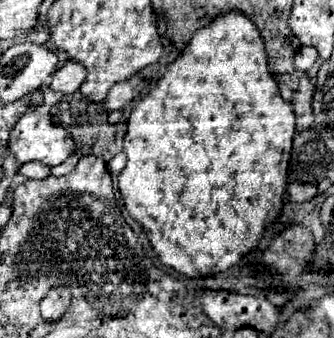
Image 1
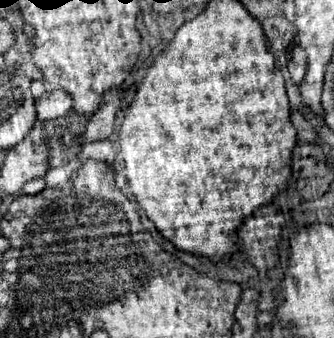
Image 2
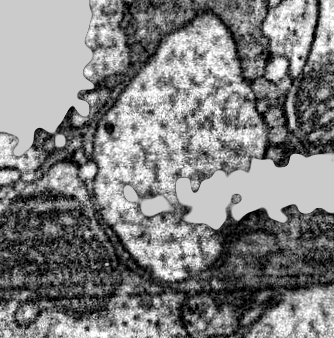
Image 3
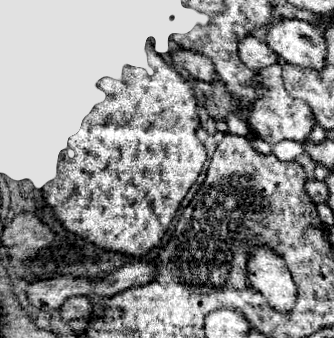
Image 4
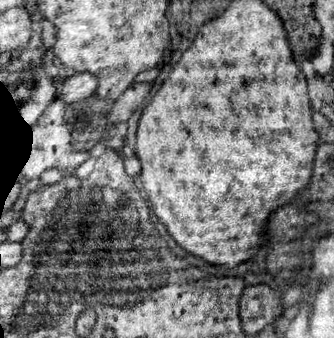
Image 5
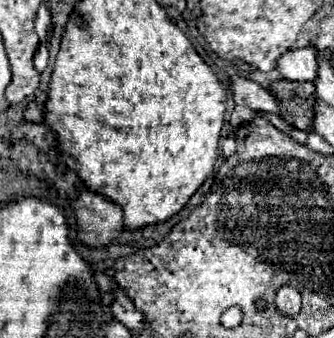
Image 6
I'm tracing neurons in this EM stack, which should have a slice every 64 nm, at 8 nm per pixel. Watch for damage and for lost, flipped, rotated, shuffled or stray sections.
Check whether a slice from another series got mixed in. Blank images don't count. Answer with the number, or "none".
none

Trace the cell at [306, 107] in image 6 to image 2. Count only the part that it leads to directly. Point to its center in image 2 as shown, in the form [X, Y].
[64, 135]

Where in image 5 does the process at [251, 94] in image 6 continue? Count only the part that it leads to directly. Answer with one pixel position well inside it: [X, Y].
[125, 106]

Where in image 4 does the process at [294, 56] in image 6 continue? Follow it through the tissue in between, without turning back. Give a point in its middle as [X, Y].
[254, 54]

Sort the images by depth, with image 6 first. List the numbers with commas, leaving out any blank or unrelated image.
6, 2, 5, 3, 1, 4

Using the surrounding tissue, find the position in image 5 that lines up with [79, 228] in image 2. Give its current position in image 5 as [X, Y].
[90, 220]

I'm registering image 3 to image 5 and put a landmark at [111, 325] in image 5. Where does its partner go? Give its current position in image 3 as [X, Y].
[50, 322]

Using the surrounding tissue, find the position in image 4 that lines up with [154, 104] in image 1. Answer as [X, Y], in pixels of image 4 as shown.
[173, 79]

